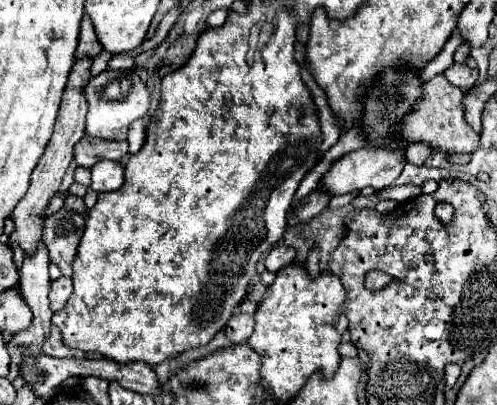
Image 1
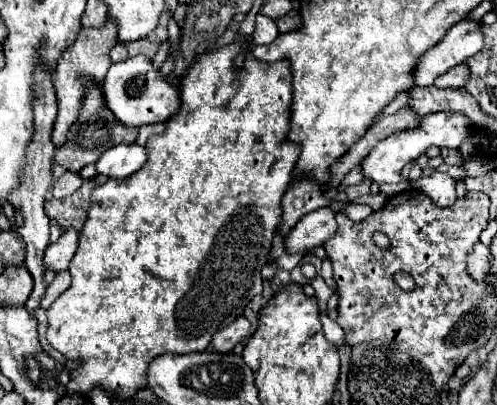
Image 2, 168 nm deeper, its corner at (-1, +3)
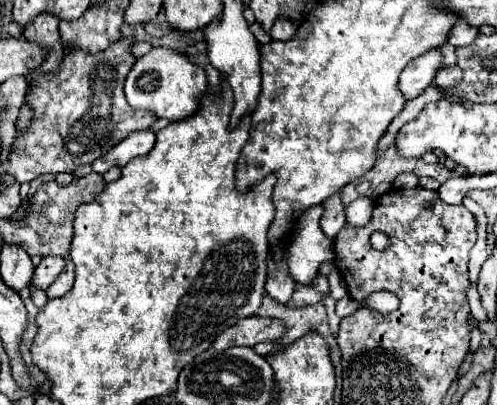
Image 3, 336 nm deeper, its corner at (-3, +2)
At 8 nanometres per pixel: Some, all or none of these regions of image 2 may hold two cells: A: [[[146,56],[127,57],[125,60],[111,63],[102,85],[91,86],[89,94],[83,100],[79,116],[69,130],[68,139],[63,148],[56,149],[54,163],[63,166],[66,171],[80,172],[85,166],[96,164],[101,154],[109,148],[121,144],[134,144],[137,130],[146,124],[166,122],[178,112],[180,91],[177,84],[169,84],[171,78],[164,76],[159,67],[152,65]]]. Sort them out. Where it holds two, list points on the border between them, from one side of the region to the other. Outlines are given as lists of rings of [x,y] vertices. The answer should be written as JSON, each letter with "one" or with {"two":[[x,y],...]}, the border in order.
{"A":{"two":[[100,85],[102,102],[112,115],[120,123],[138,128]]}}

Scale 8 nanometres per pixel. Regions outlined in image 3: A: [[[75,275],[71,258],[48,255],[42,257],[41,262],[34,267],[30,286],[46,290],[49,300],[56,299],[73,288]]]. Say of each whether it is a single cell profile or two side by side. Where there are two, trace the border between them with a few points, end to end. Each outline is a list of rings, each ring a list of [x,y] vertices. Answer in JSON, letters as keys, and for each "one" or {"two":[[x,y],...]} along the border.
{"A":{"two":[[66,259],[64,266],[46,289]]}}

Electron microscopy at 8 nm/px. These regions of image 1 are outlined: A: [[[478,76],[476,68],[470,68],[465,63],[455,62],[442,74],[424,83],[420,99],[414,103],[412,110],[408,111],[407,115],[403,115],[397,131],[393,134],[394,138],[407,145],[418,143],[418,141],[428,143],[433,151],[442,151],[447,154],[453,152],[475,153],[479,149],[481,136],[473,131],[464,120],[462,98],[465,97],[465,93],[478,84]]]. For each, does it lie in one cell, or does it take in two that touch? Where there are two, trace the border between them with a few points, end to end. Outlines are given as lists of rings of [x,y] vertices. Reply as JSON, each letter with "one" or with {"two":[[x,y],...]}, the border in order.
{"A":{"two":[[440,74],[457,86],[464,94]]}}

